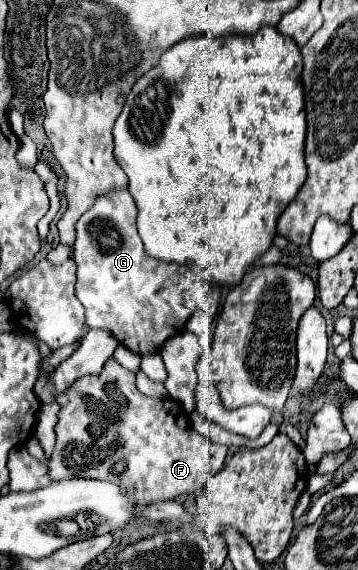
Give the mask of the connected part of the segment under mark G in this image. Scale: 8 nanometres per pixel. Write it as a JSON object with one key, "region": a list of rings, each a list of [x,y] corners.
{"region":[[[126,188],[100,194],[90,212],[84,212],[76,222],[74,262],[78,266],[76,296],[86,308],[86,324],[112,332],[120,344],[136,354],[158,352],[196,310],[190,296],[192,270],[146,256],[136,228],[136,204]]]}

